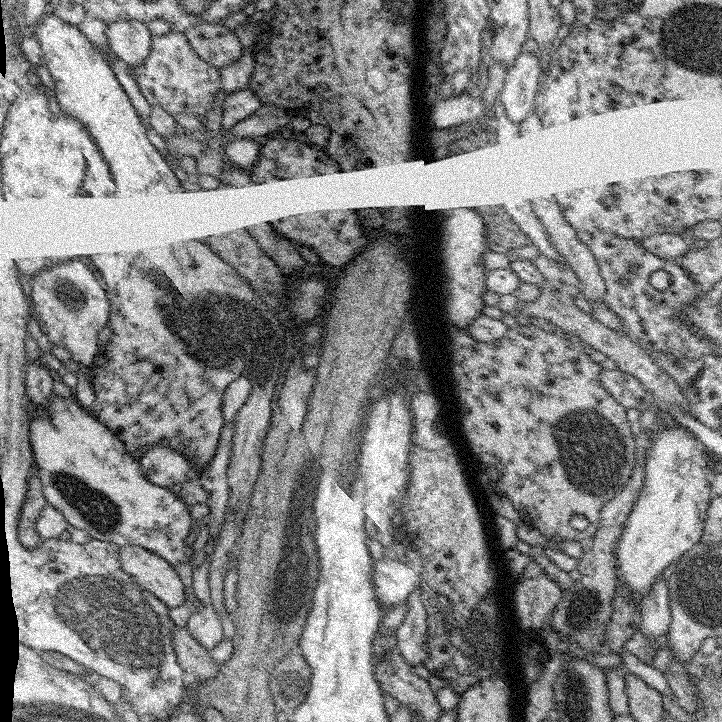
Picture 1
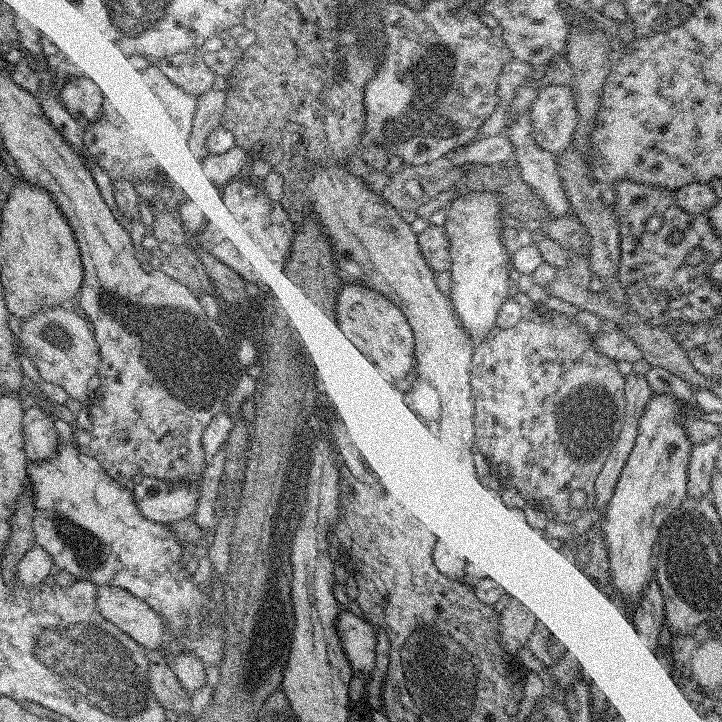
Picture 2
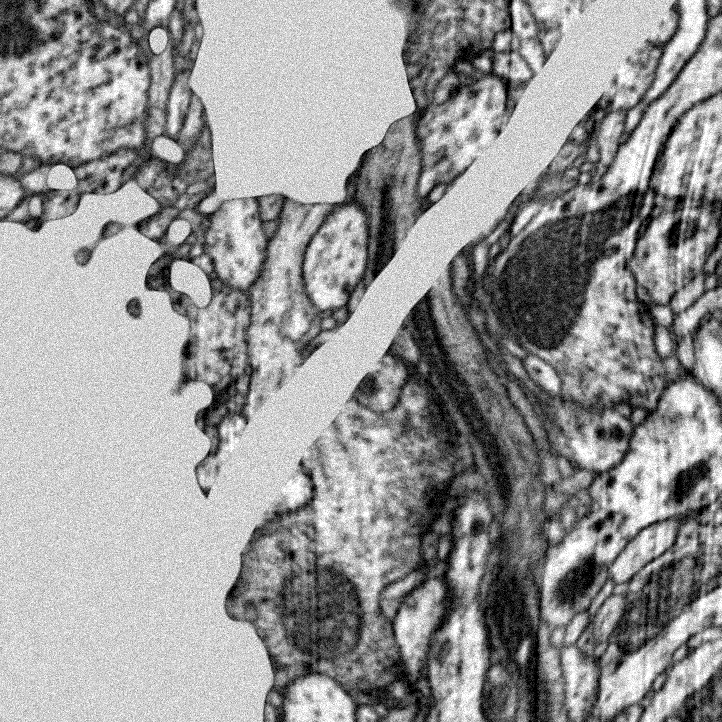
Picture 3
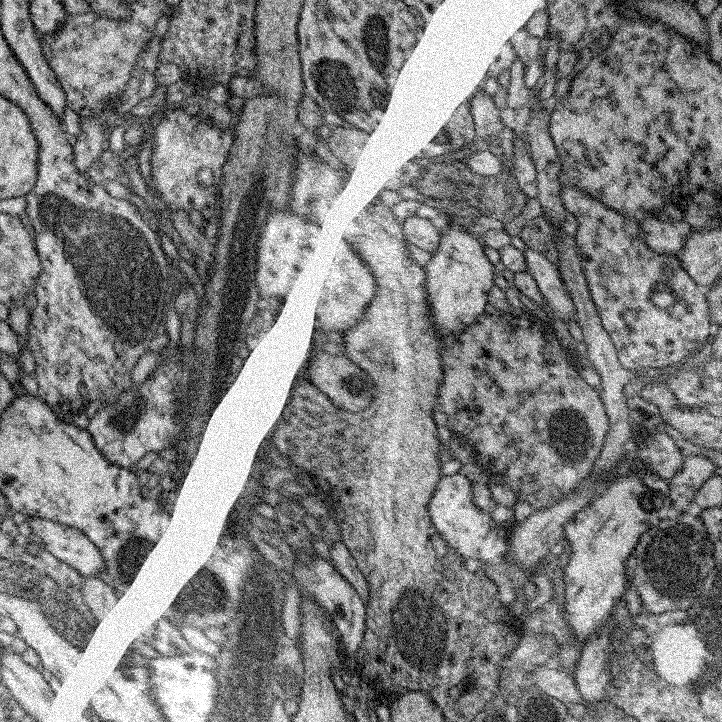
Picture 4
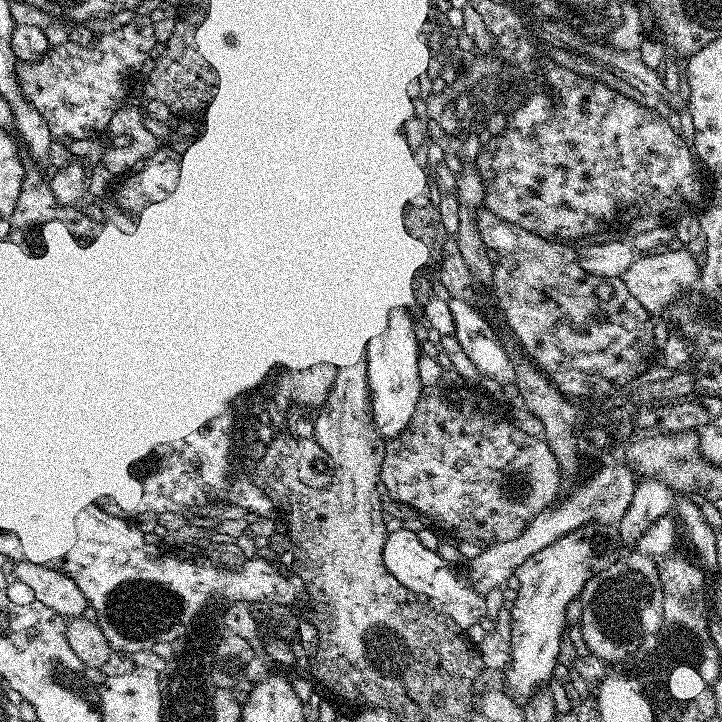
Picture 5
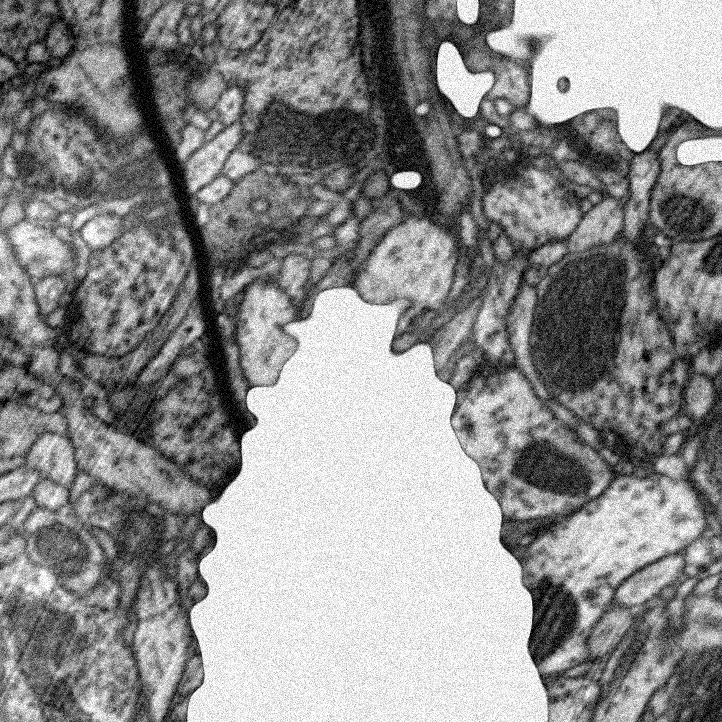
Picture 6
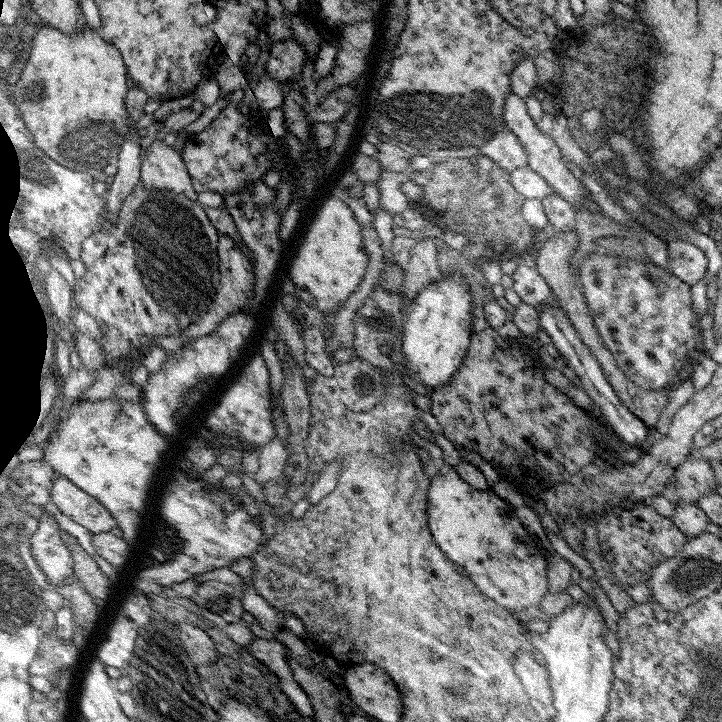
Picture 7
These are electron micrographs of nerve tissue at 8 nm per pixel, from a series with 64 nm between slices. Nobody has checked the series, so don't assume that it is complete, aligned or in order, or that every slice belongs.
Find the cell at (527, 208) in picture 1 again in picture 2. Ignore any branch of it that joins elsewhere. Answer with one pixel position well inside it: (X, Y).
(538, 167)

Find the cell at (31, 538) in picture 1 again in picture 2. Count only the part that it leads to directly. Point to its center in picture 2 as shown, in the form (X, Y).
(20, 542)

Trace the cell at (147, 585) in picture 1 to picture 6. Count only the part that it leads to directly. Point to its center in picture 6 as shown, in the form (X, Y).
(642, 587)

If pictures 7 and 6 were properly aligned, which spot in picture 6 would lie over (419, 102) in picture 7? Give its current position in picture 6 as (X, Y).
(335, 118)

